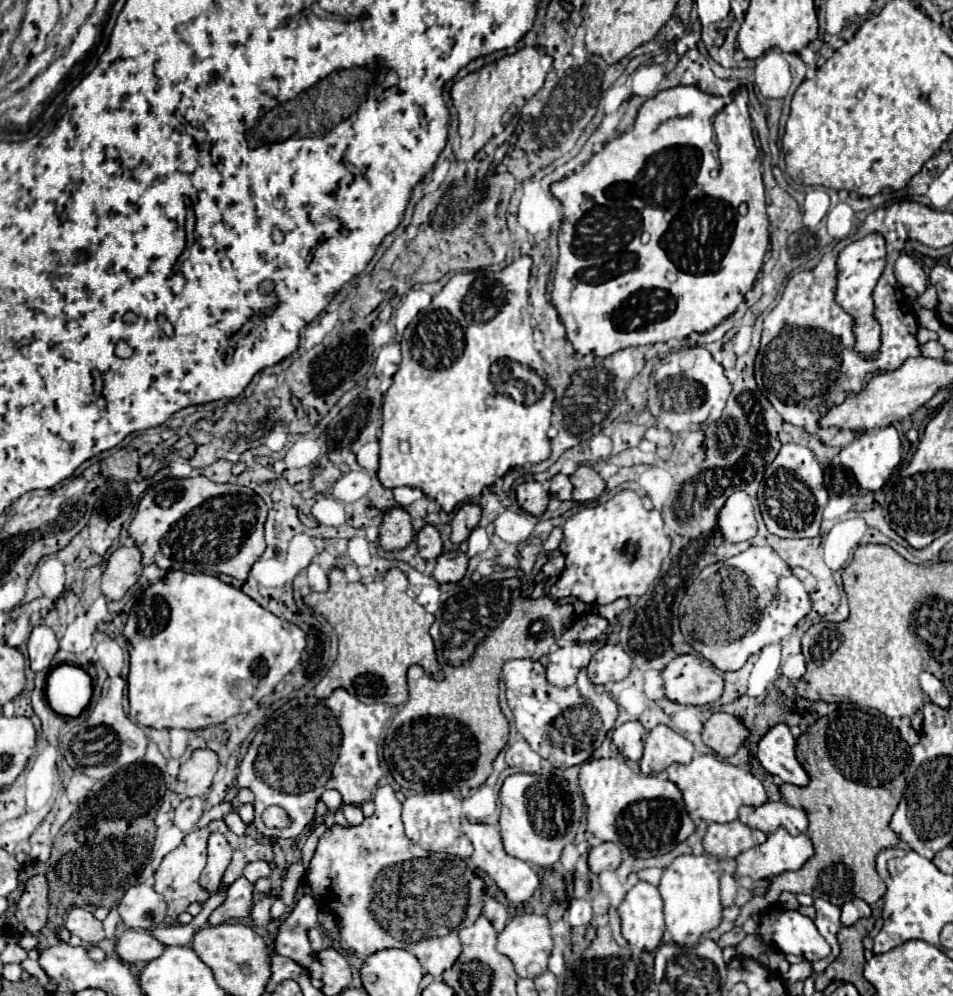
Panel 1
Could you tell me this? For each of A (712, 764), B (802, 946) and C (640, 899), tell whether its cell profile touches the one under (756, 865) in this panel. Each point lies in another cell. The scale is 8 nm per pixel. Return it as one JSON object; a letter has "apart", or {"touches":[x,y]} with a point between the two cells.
{"A":"apart","B":"apart","C":"apart"}

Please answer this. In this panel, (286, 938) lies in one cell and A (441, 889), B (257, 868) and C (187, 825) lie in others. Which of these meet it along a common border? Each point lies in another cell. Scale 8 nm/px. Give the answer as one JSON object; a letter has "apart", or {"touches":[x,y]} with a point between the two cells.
{"A":{"touches":[312,897]},"B":"apart","C":"apart"}

